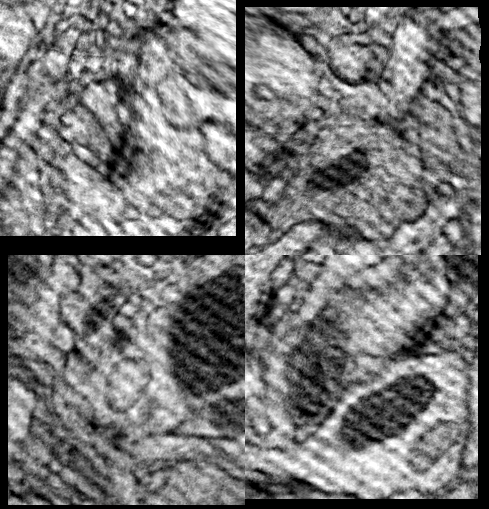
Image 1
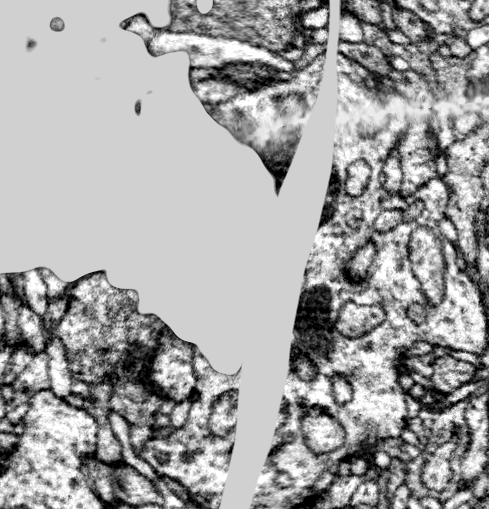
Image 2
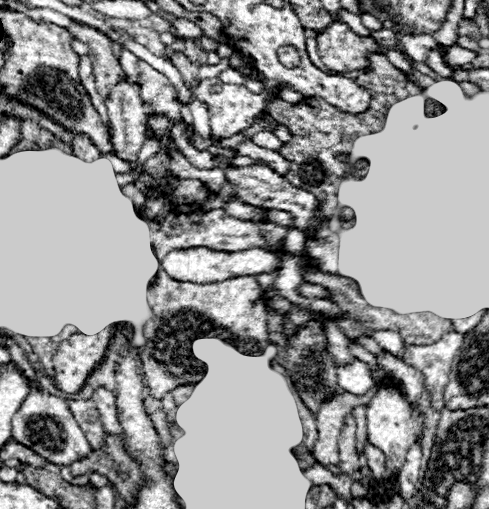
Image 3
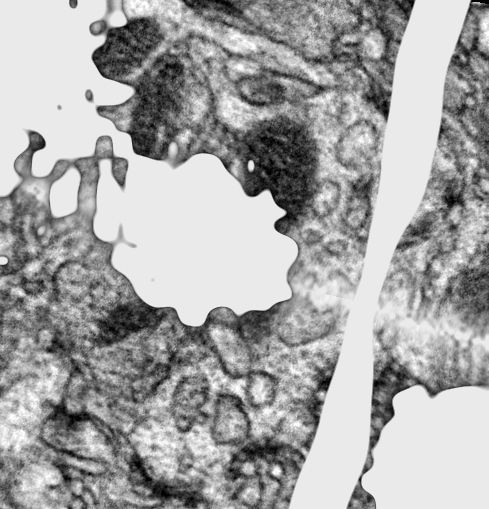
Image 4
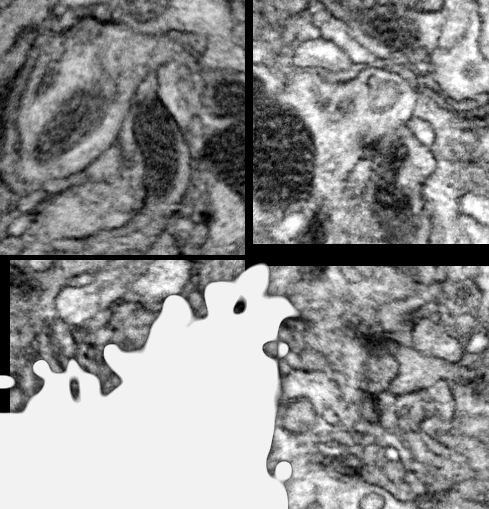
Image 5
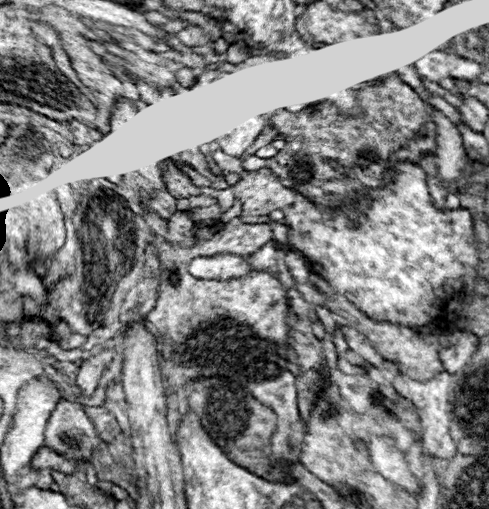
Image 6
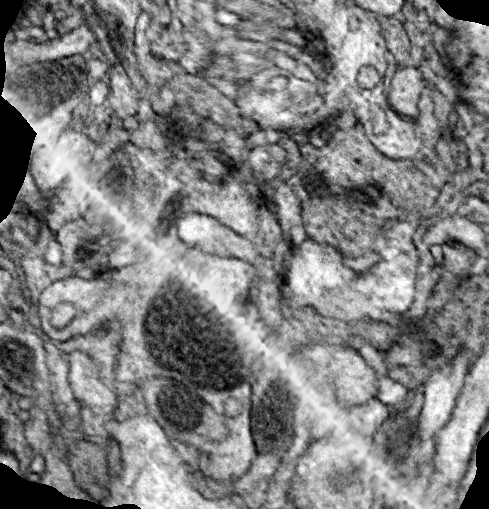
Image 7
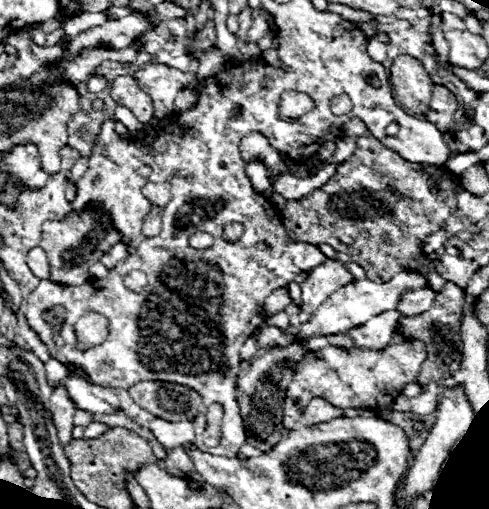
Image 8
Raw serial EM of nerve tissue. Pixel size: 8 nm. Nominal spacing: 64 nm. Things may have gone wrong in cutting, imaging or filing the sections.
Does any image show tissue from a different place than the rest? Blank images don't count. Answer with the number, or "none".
none

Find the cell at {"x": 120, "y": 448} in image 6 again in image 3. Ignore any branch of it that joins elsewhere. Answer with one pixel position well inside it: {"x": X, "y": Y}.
{"x": 115, "y": 463}

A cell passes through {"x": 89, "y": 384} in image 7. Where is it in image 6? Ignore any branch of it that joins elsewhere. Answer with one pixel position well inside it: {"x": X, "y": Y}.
{"x": 116, "y": 400}

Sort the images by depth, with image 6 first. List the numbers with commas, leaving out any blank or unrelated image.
6, 3, 7, 5, 8, 1, 4, 2

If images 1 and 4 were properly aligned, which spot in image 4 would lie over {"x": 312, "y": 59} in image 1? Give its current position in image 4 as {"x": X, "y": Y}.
{"x": 136, "y": 458}

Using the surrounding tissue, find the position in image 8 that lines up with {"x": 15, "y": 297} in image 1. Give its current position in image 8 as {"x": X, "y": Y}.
{"x": 1, "y": 207}

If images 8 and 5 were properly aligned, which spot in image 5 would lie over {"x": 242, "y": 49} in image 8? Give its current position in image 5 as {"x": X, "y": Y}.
{"x": 373, "y": 438}

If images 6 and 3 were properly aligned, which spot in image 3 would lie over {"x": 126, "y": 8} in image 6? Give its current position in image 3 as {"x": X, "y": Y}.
{"x": 140, "y": 2}

